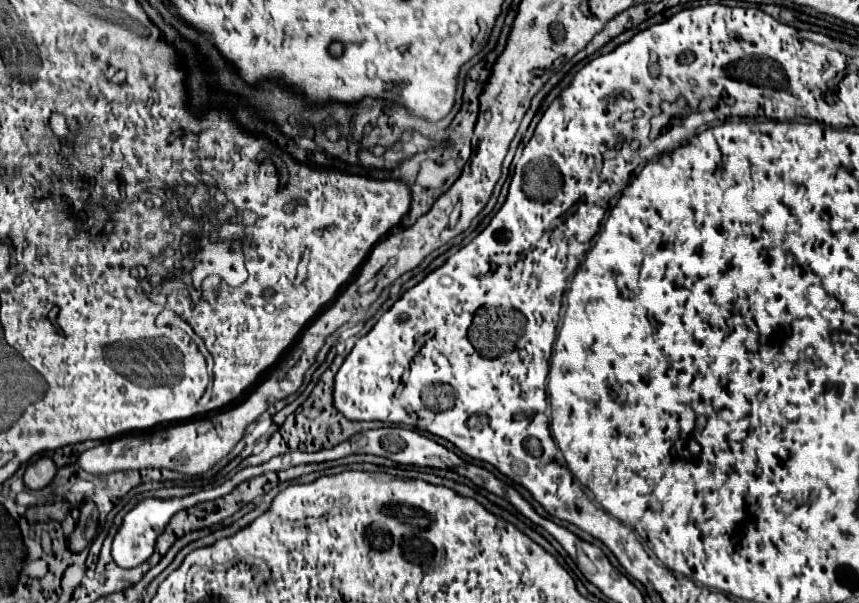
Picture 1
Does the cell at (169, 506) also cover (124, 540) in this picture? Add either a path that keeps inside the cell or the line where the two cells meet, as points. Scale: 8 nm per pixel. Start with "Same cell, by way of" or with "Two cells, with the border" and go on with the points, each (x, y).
Same cell, by way of (141, 516)

